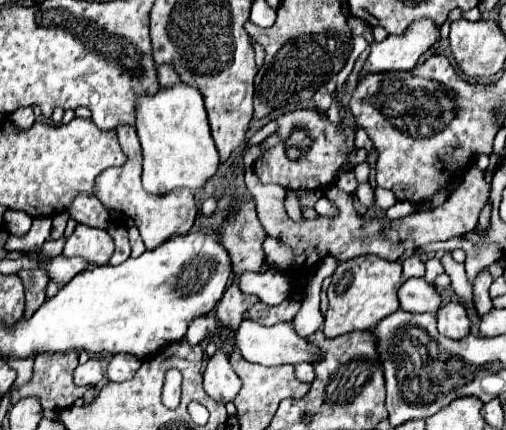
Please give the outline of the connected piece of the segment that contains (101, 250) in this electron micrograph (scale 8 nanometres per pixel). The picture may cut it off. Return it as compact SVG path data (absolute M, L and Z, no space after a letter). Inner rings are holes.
M78 225L74 233L66 239L64 255L66 257L84 257L90 263L106 263L114 253L114 241L104 229L94 229L88 225Z

